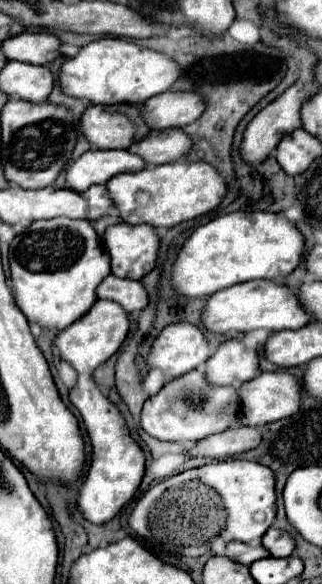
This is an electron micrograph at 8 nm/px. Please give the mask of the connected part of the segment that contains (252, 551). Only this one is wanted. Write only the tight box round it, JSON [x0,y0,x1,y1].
[225,541,269,565]

